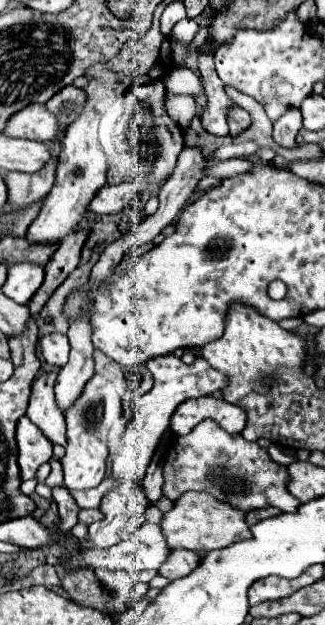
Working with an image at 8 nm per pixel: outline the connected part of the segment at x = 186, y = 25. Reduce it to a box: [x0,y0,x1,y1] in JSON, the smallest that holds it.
[172,18,199,44]

